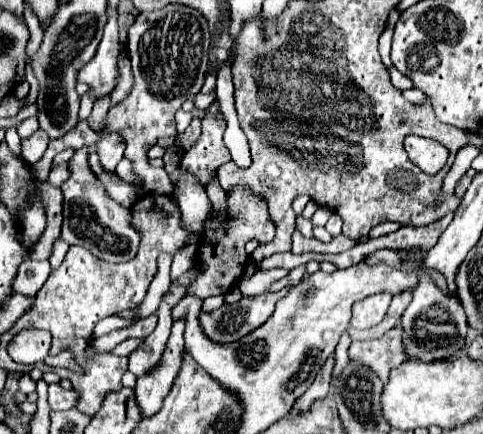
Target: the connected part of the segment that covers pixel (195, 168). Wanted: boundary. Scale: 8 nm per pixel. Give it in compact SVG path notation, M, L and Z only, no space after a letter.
M216 99L205 109L201 137L181 157L181 167L193 171L203 185L207 185L209 175L213 175L219 165L231 160L229 150L223 145L225 129L225 118Z

